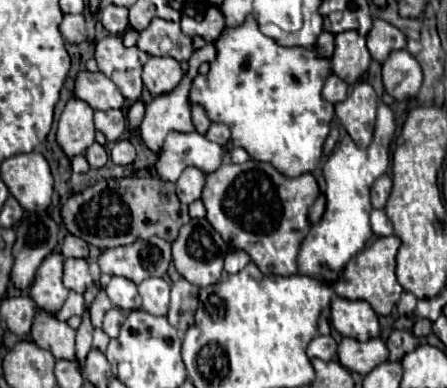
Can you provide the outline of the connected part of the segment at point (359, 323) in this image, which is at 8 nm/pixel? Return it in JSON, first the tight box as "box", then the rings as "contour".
{"box":[331,296,379,342],"contour":[[[335,296],[331,300],[331,324],[341,336],[349,336],[359,342],[379,336],[379,318],[363,300]]]}

